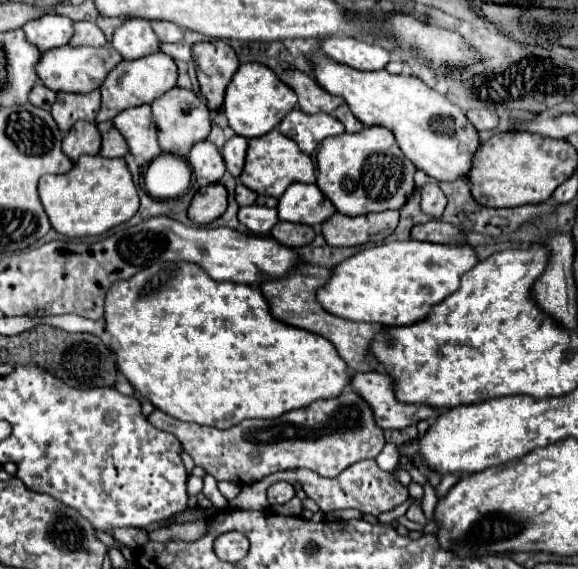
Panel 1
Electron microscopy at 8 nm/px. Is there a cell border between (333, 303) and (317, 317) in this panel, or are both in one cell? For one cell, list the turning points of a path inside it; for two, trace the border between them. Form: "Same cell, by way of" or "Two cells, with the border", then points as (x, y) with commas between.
Two cells, with the border (332, 270), (332, 275), (326, 281), (326, 285), (318, 289), (316, 295), (318, 303), (328, 313), (336, 317), (368, 323)

